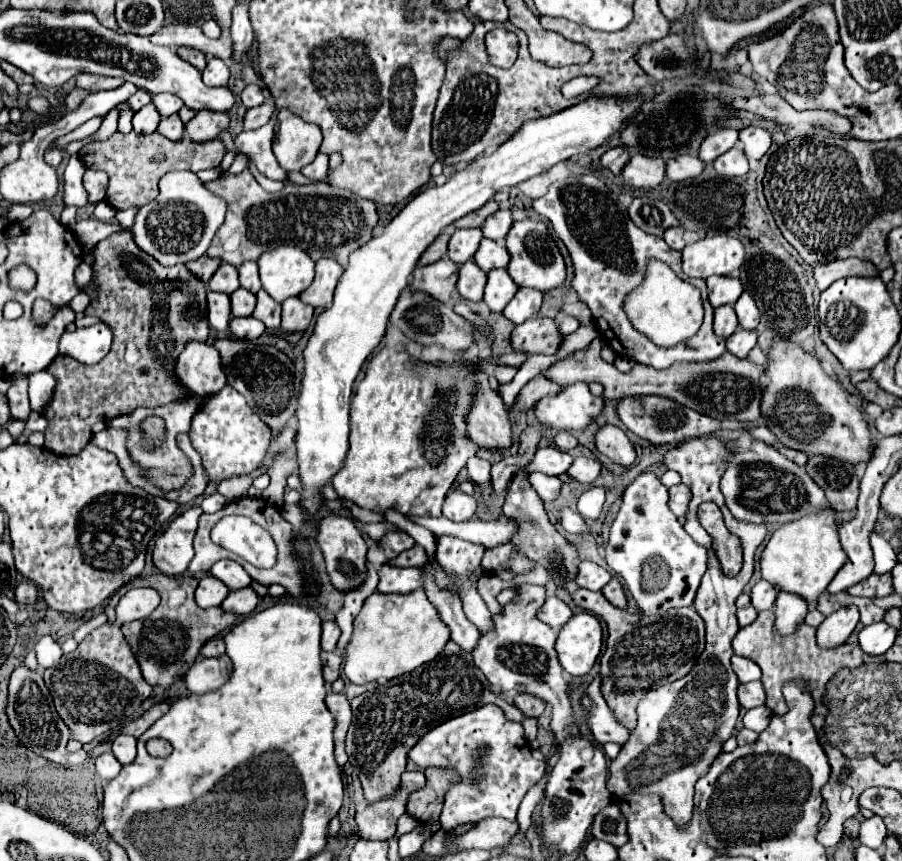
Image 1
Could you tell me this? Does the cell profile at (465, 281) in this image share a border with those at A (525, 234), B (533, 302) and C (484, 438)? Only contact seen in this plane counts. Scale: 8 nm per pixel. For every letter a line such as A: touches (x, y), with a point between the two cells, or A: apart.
A: apart
B: apart
C: apart

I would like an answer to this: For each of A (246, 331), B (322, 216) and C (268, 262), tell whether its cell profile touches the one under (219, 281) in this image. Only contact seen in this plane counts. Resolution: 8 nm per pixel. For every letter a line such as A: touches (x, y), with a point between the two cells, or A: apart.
A: apart
B: touches (229, 263)
C: apart

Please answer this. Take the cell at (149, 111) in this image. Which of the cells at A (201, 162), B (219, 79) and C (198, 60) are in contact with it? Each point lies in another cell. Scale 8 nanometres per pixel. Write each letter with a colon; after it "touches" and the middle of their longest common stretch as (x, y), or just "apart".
A: touches (143, 134)
B: apart
C: apart

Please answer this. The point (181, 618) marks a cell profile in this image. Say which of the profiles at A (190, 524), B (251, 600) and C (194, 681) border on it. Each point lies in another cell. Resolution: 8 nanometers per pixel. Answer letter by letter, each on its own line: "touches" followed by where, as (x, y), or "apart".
A: touches (172, 575)
B: touches (229, 612)
C: touches (191, 666)

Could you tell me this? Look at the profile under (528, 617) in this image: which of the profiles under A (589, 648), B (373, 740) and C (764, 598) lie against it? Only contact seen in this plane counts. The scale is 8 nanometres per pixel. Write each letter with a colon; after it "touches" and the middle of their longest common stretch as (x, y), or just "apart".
A: touches (557, 656)
B: touches (478, 667)
C: apart

